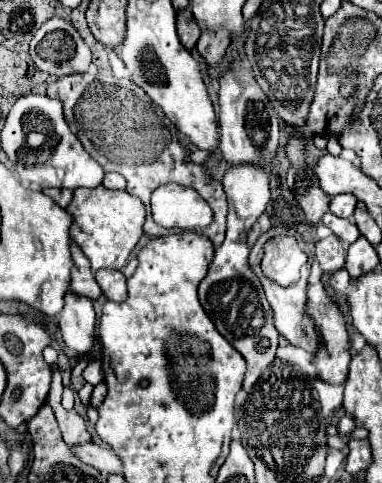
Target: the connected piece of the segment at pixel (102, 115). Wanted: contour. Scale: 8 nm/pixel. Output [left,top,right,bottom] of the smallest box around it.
[47,72,227,246]

